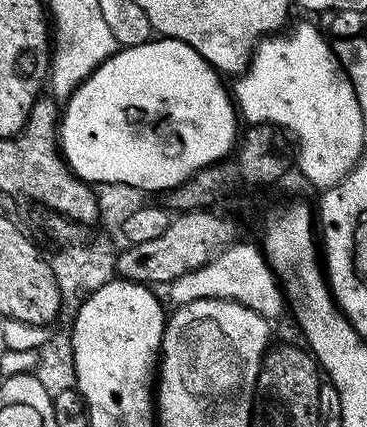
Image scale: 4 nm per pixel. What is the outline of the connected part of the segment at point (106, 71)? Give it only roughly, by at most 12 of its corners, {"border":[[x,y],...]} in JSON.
{"border":[[187,43],[127,45],[59,117],[80,181],[161,195],[239,114]]}

